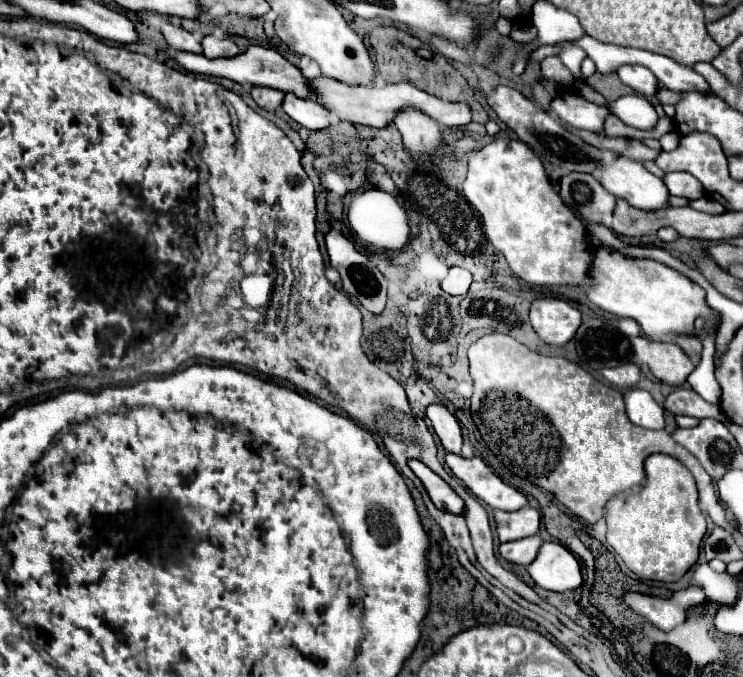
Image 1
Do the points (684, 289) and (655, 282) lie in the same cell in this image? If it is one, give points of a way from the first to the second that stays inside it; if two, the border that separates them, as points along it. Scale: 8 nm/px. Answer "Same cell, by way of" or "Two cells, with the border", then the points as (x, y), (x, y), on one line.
Same cell, by way of (670, 285)

